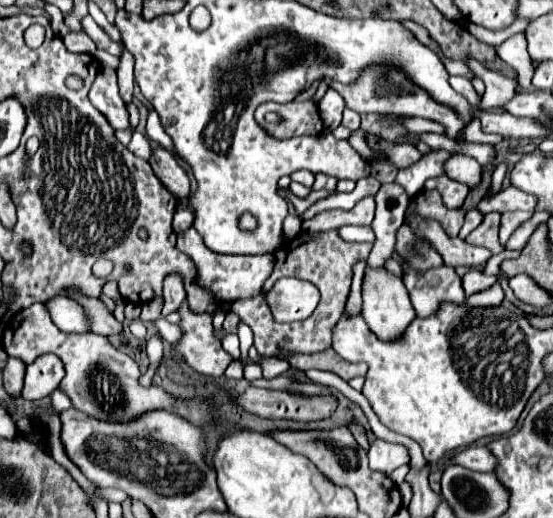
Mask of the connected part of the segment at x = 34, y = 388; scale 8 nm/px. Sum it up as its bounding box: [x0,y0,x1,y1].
[21,354,65,400]

